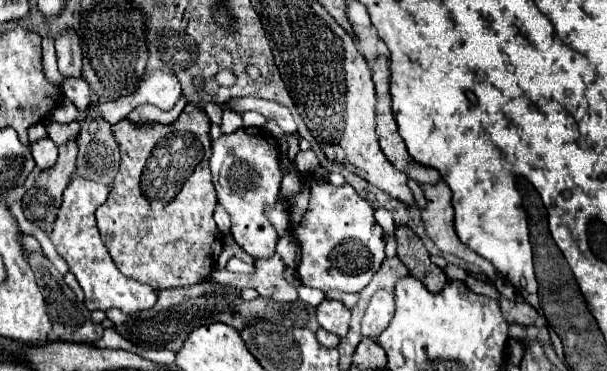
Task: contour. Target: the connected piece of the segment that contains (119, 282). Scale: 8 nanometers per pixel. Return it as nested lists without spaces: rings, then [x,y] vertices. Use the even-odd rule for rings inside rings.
[[[73,176],[73,180],[69,182],[63,194],[63,204],[57,212],[57,220],[51,232],[51,242],[69,264],[69,270],[77,276],[77,282],[85,292],[85,304],[89,310],[119,308],[123,314],[135,314],[151,308],[157,302],[157,292],[147,284],[141,284],[137,280],[123,276],[117,270],[115,262],[111,260],[105,244],[101,242],[99,230],[95,224],[95,210],[107,200],[107,196],[109,196],[109,188],[105,184],[97,184],[97,182],[81,180],[79,176]]]

